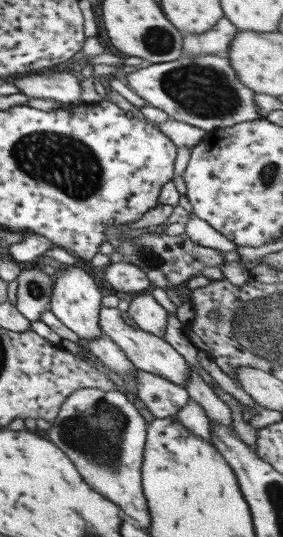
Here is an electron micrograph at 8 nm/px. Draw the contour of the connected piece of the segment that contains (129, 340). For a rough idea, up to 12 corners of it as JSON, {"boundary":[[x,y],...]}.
{"boundary":[[101,306],[101,332],[137,370],[184,387],[186,360],[164,339]]}

